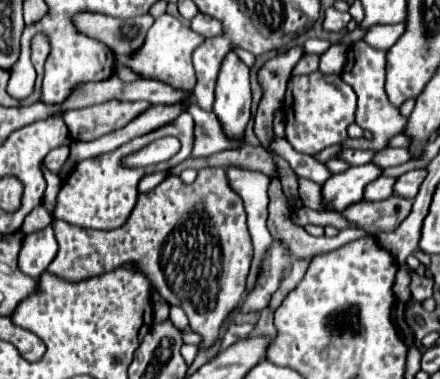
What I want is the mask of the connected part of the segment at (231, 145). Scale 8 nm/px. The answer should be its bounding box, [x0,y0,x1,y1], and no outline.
[189,106,243,158]

